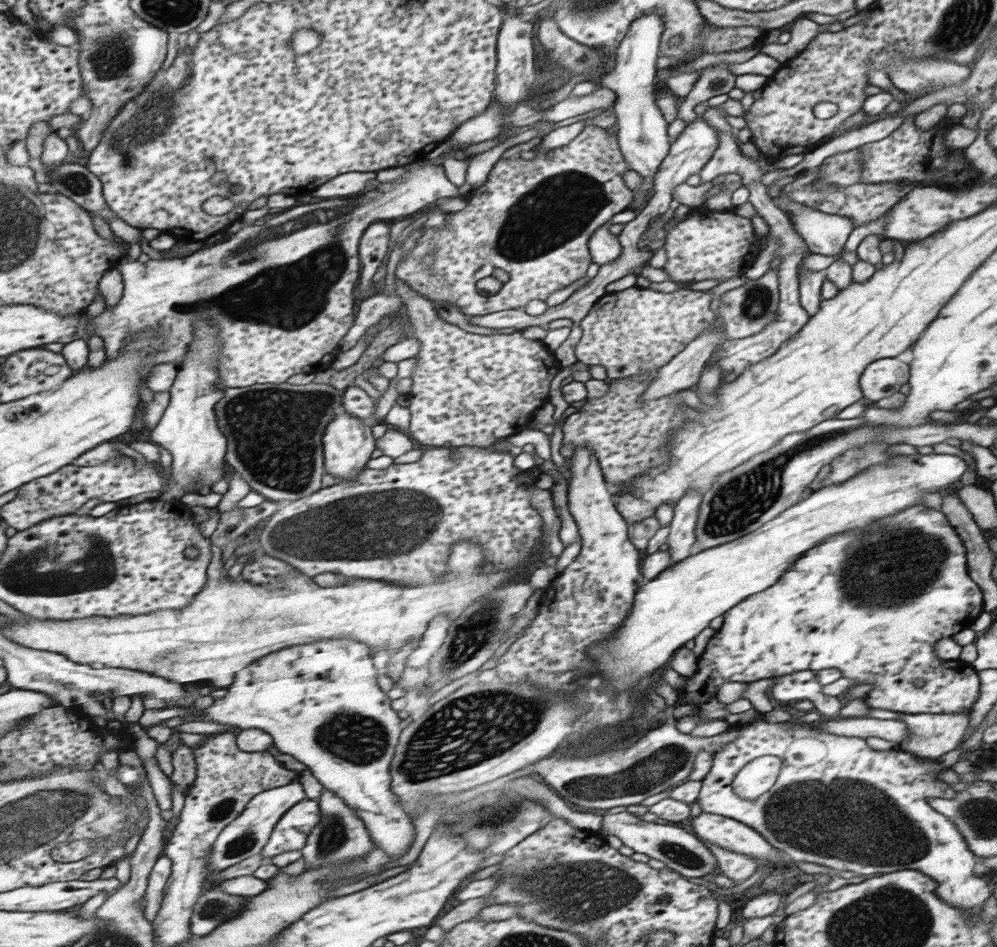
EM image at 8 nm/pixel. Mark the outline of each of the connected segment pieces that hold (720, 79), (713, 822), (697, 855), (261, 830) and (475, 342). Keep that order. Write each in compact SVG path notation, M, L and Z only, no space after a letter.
M714 66L701 70L699 78L695 80L691 90L678 105L676 118L683 119L683 123L687 125L697 117L693 111L694 106L701 102L705 103L713 96L728 94L734 87L733 83L735 83L735 76L729 70L714 68Z
M700 812L686 823L697 834L697 838L707 840L723 850L753 856L765 860L768 864L781 864L781 855L777 853L777 849L758 832L737 820Z
M617 812L615 814L602 814L601 830L607 832L606 836L615 836L619 838L623 846L631 848L633 852L645 854L653 860L660 860L665 867L681 874L684 878L693 878L701 880L705 874L711 875L717 866L716 858L709 856L709 850L691 834L687 834L681 828L675 828L675 824L656 824L639 820L635 814L629 812Z
M298 780L287 786L258 794L247 805L244 812L231 822L229 826L225 827L225 830L221 832L221 836L217 837L217 841L213 844L213 853L209 857L209 868L211 868L211 871L225 870L263 852L263 847L269 843L271 835L281 817L305 798L307 798L307 794Z
M394 278L394 291L399 295L402 313L413 324L412 338L417 338L419 351L415 353L415 367L411 373L411 386L405 395L409 406L409 438L434 447L492 446L495 439L517 434L527 428L533 412L547 398L547 388L557 372L557 360L541 346L541 341L527 340L520 330L511 334L479 335L466 332L457 325L437 317L433 303L417 294L402 280Z

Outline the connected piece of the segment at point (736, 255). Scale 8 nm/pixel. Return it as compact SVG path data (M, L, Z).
M707 208L693 210L683 220L678 222L664 238L666 261L662 269L673 282L683 282L686 285L699 280L709 278L723 282L732 276L739 276L743 268L749 266L749 262L755 258L751 256L751 250L755 248L755 233L752 229L750 219L733 214L731 211L712 211Z

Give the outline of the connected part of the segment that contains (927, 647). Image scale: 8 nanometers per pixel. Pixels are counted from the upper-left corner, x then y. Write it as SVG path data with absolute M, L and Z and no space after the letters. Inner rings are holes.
M922 504L911 506L909 510L901 510L901 514L893 514L881 520L875 520L871 526L867 526L865 534L859 538L859 530L847 530L841 534L833 534L833 538L825 538L825 542L819 542L817 546L805 550L805 554L801 554L801 558L797 558L797 562L793 561L793 566L789 565L789 570L785 569L785 578L781 578L781 582L777 582L777 586L769 586L765 589L765 594L753 594L753 598L745 597L740 604L733 606L726 614L723 615L724 620L721 628L713 634L704 648L703 652L697 657L695 674L687 677L687 682L677 692L678 705L690 704L699 708L700 704L707 702L715 694L715 690L719 688L719 684L723 682L753 682L753 680L761 680L761 678L771 678L771 676L781 676L781 674L789 674L789 672L799 672L799 670L821 670L829 668L837 668L841 672L843 678L851 678L855 684L869 684L871 689L864 695L865 706L867 708L881 708L881 710L891 710L891 712L900 712L902 714L951 714L959 713L959 711L971 710L971 705L976 704L979 693L977 692L977 674L971 668L959 668L961 661L943 660L933 651L933 644L940 638L950 637L952 634L959 632L973 624L973 621L979 612L981 612L981 590L977 582L971 582L971 575L967 569L967 550L965 544L962 543L957 531L945 518L945 514L939 509L925 507ZM835 544L841 544L839 548L835 548ZM914 680L923 681L922 686L913 685Z

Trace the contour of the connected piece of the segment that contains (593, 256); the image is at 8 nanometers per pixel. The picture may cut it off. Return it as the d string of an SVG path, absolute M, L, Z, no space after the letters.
M610 222L601 224L587 241L587 248L590 254L590 259L598 266L609 264L611 260L617 260L621 252L621 245L615 234L611 233L609 227Z

